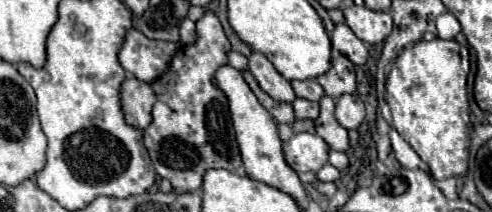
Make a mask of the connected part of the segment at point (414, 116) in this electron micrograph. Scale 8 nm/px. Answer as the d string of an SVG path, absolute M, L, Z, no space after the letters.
M435 38L405 48L387 76L385 102L393 114L393 128L405 136L409 146L429 166L435 180L463 176L469 160L471 118L467 98L467 76L471 70L469 50L455 40Z

